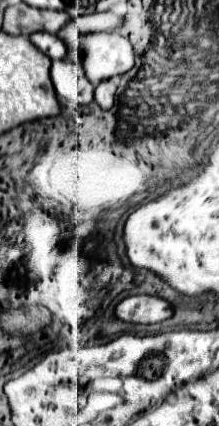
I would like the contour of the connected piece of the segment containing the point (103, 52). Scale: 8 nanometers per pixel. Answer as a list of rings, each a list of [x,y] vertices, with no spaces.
[[[65,24],[65,28],[61,28],[61,32],[57,32],[57,36],[61,36],[61,40],[67,42],[69,58],[83,64],[83,68],[85,68],[85,72],[87,72],[87,76],[93,84],[97,84],[101,80],[107,80],[107,78],[113,78],[117,74],[125,74],[135,64],[135,54],[133,54],[131,42],[117,32],[81,34],[75,24]]]

